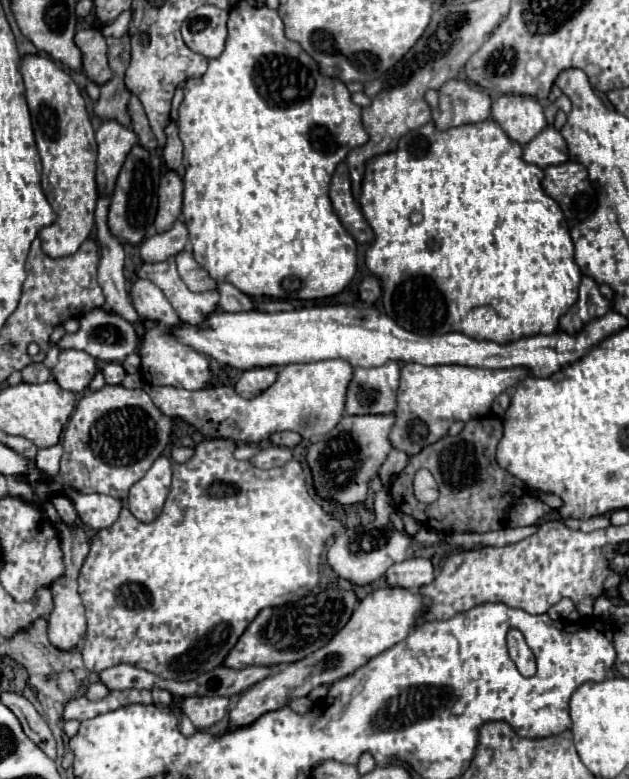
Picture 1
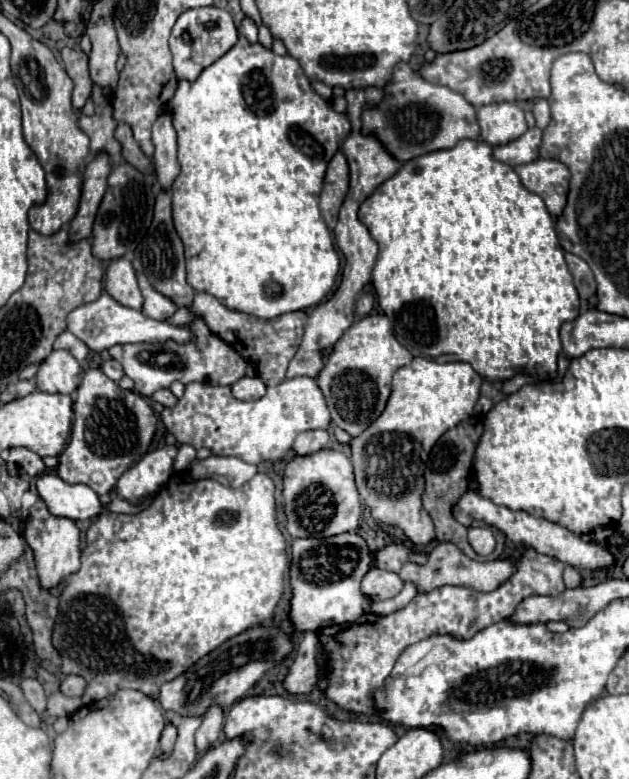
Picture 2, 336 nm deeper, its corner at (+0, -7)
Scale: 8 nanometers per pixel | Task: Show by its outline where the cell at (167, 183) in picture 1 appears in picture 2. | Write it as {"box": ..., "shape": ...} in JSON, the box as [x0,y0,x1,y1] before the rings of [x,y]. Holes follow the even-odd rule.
{"box":[152,113,180,189],"shape":[[[162,113],[156,123],[152,125],[152,143],[156,147],[154,151],[154,167],[158,181],[164,189],[170,189],[172,181],[180,173],[180,165],[176,161],[178,145],[176,145],[176,133],[172,125],[170,113]]]}

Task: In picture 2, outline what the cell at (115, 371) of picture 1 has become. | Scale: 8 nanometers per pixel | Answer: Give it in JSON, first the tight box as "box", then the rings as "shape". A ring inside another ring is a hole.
{"box":[102,359,124,381],"shape":[[[106,359],[104,363],[102,363],[102,371],[112,379],[112,381],[120,381],[122,379],[122,375],[124,375],[124,371],[122,371],[122,365],[118,363],[118,361],[114,361],[114,359]]]}

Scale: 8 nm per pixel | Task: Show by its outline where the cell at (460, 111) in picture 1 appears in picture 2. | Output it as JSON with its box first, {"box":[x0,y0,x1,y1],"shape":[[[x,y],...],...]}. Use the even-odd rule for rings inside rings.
{"box":[362,61,480,163],"shape":[[[404,61],[394,67],[384,93],[386,97],[378,105],[366,105],[362,109],[362,133],[374,135],[400,163],[410,161],[410,157],[450,149],[462,139],[478,139],[480,135],[476,109],[460,93],[424,81]]]}

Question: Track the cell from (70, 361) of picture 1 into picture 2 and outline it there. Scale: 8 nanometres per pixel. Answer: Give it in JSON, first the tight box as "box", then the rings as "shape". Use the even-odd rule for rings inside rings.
{"box":[36,351,82,395],"shape":[[[52,351],[36,373],[36,385],[46,393],[70,395],[80,385],[82,369],[68,351]]]}

